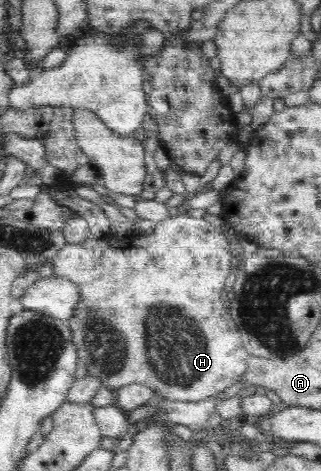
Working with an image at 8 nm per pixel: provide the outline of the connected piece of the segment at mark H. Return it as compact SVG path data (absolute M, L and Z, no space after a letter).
M180 206L178 211L179 214L177 214L177 216L168 217L166 220L157 223L157 227L159 228L159 242L157 242L157 244L159 244L159 250L153 250L153 246L151 246L151 252L149 252L149 250L145 248L145 244L143 244L143 246L133 246L129 240L115 240L115 238L104 237L101 239L88 239L81 244L71 244L69 242L57 255L47 261L50 261L51 267L53 267L53 277L67 279L71 281L71 283L75 283L75 285L77 285L77 289L79 289L79 300L74 310L75 314L73 314L73 316L71 316L71 320L69 320L69 330L71 330L71 334L73 335L73 343L75 343L75 346L77 346L79 365L86 368L86 374L88 376L95 376L99 380L102 380L103 387L115 390L126 384L144 384L145 386L148 386L153 392L159 394L159 396L163 396L163 398L166 398L167 400L197 402L198 400L205 400L206 398L216 397L217 395L220 395L225 390L225 388L235 384L241 378L241 376L245 374L245 371L247 370L247 361L250 355L245 351L243 342L241 341L241 336L239 332L237 332L237 328L235 328L235 324L233 324L231 316L229 316L227 303L221 299L221 296L225 295L224 287L226 278L228 277L233 267L236 266L236 264L232 261L233 258L231 258L230 242L227 241L227 238L224 236L220 229L216 229L213 225L207 222L205 218L194 219L192 218L190 212L184 211L184 209Z

